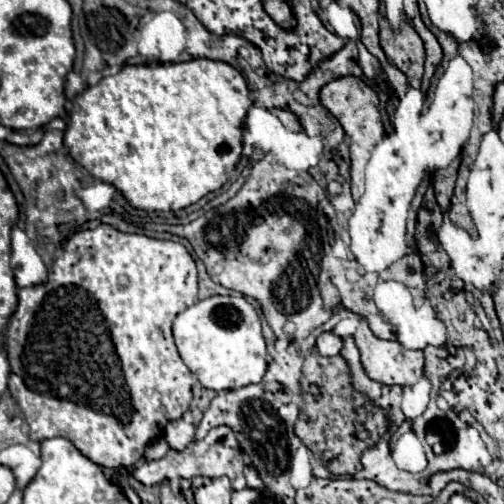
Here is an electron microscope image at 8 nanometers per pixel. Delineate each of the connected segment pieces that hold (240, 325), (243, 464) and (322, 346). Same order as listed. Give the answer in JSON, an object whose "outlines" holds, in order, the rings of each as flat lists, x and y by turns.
{"outlines":[[[214,295,208,299,202,299,182,311,172,325,174,331,174,341,178,347,178,353,184,361,184,365,198,377,202,387,214,389,214,391,224,391,224,389,240,389,250,383,260,383,264,373,266,373,266,341,262,337,262,327,260,327,260,317,258,311,242,297,242,295]],[[216,427,212,429,202,441,192,441,184,451,168,451,168,455,160,461,146,461,144,465,136,467,129,474,134,476,140,483,144,483,146,487,150,485,158,485,164,479,174,479,174,477,196,477,196,475,204,475,204,477,222,477,226,475,230,479,232,489,244,489,246,487,246,477,244,471,248,469,248,459,244,455,244,451,240,449,234,433,230,427]],[[322,333,316,339,316,349,320,355,338,355,342,349,342,339,334,333]]]}

